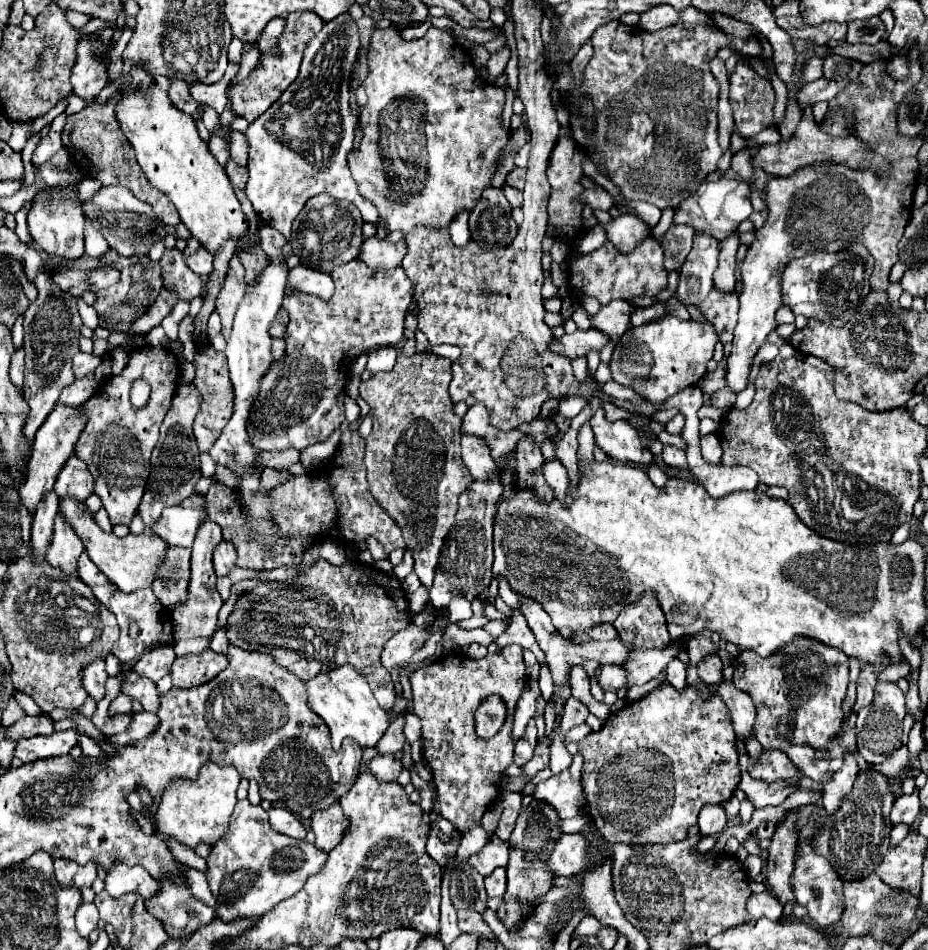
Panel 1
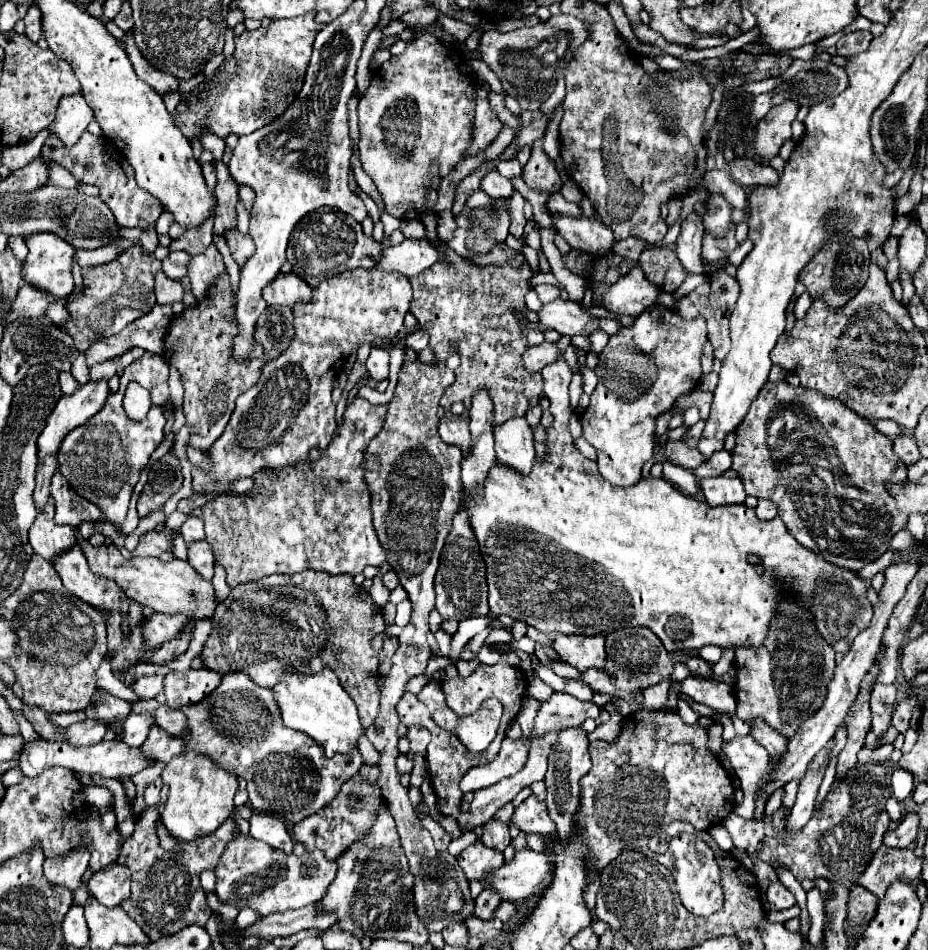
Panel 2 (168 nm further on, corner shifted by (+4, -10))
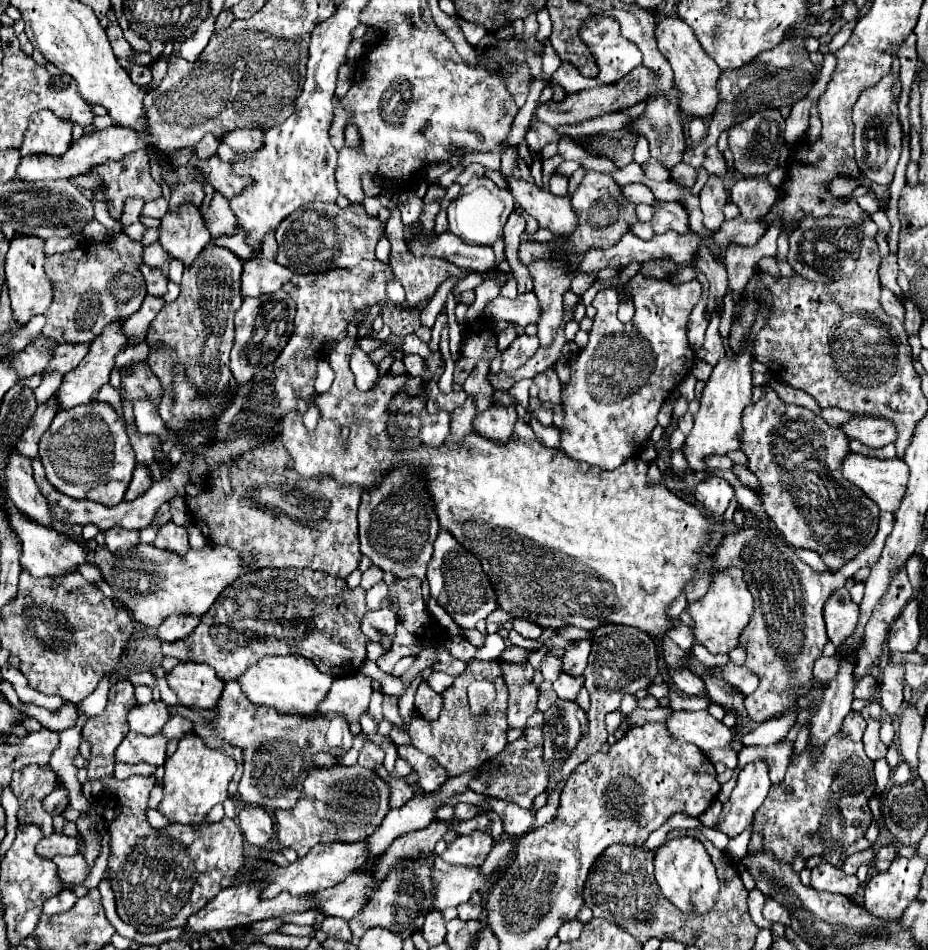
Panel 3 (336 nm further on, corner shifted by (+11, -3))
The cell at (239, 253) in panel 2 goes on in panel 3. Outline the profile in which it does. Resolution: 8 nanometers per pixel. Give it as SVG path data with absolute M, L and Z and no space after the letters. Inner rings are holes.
M214 193L214 199L208 207L208 213L204 215L204 223L212 237L232 235L236 233L236 217L232 209L228 207L228 199L222 193Z

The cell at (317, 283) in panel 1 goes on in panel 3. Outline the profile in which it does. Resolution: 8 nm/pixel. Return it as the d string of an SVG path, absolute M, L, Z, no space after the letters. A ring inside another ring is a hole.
M256 257L244 263L242 271L242 293L246 297L258 297L264 293L276 293L286 281L292 279L292 271L276 261Z

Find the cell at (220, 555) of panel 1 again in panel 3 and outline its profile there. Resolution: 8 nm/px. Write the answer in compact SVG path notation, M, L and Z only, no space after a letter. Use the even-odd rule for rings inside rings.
M168 521L160 531L158 531L158 537L154 541L156 547L160 549L168 549L168 551L174 551L178 555L186 555L188 549L190 549L190 543L188 543L188 531L186 527L180 527L180 525L174 525L172 521Z

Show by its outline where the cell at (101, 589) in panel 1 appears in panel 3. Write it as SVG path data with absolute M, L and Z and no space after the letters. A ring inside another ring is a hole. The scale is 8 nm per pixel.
M6 499L6 511L10 515L10 525L16 529L20 541L22 541L22 557L20 563L24 569L30 571L32 577L64 577L64 573L70 571L78 571L80 565L88 563L88 553L82 547L82 543L78 543L76 539L70 539L66 535L60 535L58 531L54 531L52 527L42 527L36 525L34 521L30 521L28 517L24 517L14 505L12 501Z

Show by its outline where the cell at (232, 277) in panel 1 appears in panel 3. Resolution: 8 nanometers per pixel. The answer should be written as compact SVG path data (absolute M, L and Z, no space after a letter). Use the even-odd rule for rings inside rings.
M184 205L176 213L166 213L160 225L160 243L170 257L180 259L188 267L202 249L210 243L210 233L204 225L200 211L192 205Z

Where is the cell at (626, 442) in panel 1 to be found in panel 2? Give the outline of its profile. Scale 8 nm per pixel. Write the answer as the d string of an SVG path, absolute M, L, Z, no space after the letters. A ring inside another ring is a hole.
M663 306L647 308L629 328L621 328L609 336L609 342L599 353L595 372L599 384L591 394L591 402L581 416L583 438L597 450L599 474L613 486L631 486L641 478L643 464L653 456L655 450L655 424L663 412L669 412L681 394L691 392L701 378L701 354L707 342L707 328L703 316L695 320L683 320L677 312Z

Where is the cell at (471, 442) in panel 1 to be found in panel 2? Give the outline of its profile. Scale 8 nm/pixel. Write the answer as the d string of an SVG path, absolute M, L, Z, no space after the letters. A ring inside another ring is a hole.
M467 410L459 418L455 418L455 420L443 416L439 420L439 434L441 434L441 438L445 442L453 442L453 444L461 446L463 456L465 456L469 452L469 442L471 442L471 436L469 436L469 414L467 414Z

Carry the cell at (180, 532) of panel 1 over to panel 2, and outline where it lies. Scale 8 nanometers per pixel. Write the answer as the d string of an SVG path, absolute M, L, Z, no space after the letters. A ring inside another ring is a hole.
M167 528L157 534L155 530L141 534L137 548L133 550L135 556L153 556L153 558L161 558L161 560L171 560L173 554L169 550L171 544L171 536L173 532L167 532Z

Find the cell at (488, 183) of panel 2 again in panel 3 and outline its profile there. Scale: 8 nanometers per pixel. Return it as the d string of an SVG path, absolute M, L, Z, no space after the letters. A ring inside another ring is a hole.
M476 163L476 165L466 167L466 171L458 177L458 183L460 183L460 185L466 185L466 183L472 181L474 177L484 177L484 175L486 175L486 167L482 167L480 163Z

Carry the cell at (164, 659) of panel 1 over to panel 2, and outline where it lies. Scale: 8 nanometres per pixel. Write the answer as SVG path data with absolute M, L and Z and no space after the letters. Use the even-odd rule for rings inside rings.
M189 624L175 640L163 644L153 656L151 656L151 662L155 664L161 664L161 662L169 662L169 660L175 660L179 654L183 654L187 648L189 648L189 640L191 640L191 634L193 634L193 626Z

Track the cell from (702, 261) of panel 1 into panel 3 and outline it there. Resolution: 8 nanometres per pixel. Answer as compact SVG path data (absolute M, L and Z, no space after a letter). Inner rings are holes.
M658 203L654 207L656 213L652 217L654 231L678 231L678 233L690 233L688 225L688 211L680 203Z

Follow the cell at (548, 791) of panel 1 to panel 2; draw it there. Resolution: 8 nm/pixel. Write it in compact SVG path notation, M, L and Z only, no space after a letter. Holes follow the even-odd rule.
M533 794L515 808L511 824L525 834L545 834L545 836L555 834L555 824L547 816L545 802L539 802Z

